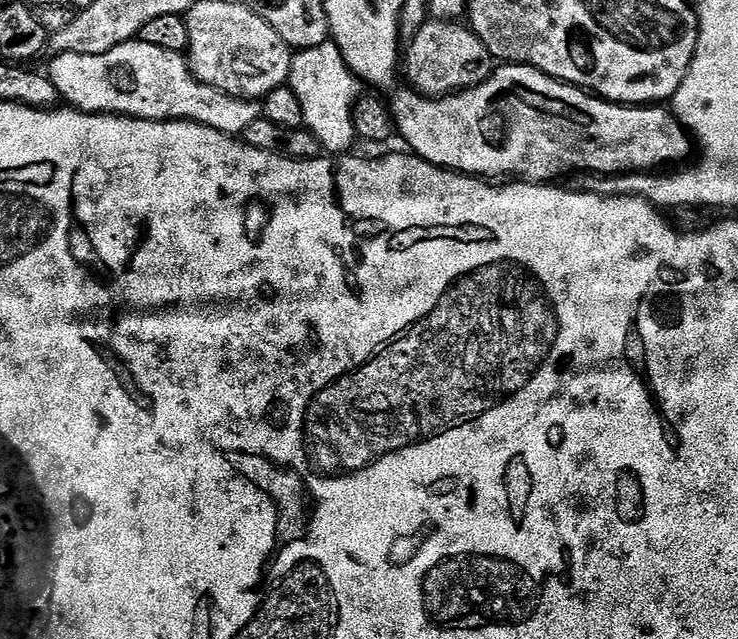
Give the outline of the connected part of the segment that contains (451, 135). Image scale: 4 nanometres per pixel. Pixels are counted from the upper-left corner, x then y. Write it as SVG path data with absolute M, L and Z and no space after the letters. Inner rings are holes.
M504 64L493 74L489 80L481 79L470 88L456 90L453 96L444 96L441 100L427 100L416 92L404 88L393 100L390 100L390 111L396 122L399 139L404 139L409 149L415 155L422 157L426 162L437 164L439 168L447 168L454 172L463 172L477 178L523 178L528 182L552 182L555 176L571 174L587 174L589 172L602 172L605 174L632 174L637 170L660 170L665 166L676 166L688 155L693 155L694 141L687 128L676 119L675 115L664 106L633 106L631 104L611 104L599 96L575 84L565 84L562 80L555 80L552 76L531 68L528 64Z

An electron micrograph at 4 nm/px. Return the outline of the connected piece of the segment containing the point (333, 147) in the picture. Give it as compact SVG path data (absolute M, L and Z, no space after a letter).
M329 42L297 51L292 57L287 87L292 88L301 103L303 127L316 135L325 153L344 154L351 149L348 147L352 143L357 143L352 112L356 109L356 101L362 95L362 84L346 66L336 44Z

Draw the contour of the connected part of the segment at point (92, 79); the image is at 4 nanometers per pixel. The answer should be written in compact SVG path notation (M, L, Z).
M139 38L128 40L122 46L114 46L114 50L106 50L106 54L61 52L51 58L53 60L46 67L46 75L56 88L57 97L65 105L79 108L82 112L136 116L140 120L193 120L195 124L204 124L207 128L234 137L239 137L250 126L250 122L262 116L259 103L239 100L237 96L226 94L214 86L201 84L181 53L161 50Z

